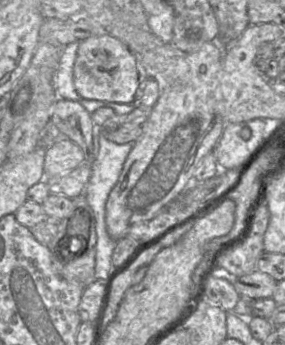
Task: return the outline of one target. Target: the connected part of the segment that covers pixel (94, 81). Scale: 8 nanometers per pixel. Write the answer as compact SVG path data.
M109 35L82 40L73 66L73 83L77 93L89 100L133 104L138 98L147 73L140 61L123 42Z

